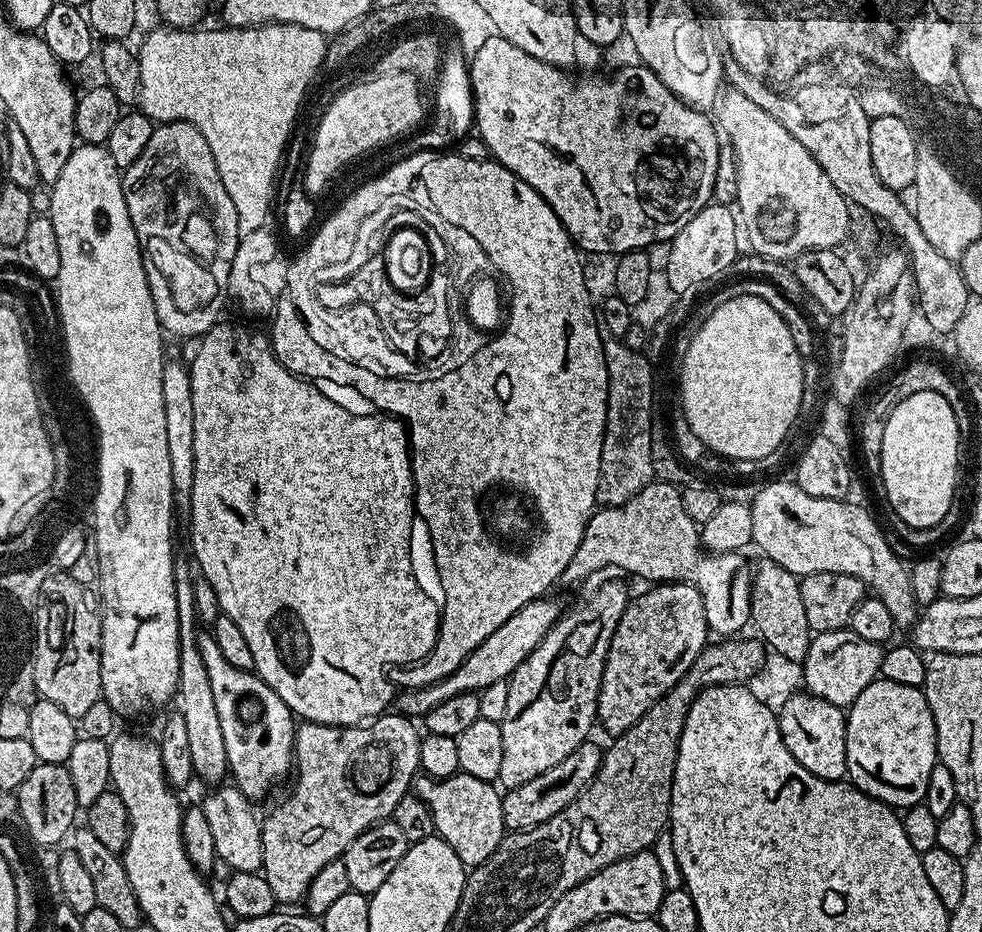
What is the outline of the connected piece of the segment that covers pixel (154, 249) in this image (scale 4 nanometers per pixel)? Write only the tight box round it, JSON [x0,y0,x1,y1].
[122,120,242,337]

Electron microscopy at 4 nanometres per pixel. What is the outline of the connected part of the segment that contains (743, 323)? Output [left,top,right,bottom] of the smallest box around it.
[680,294,805,460]

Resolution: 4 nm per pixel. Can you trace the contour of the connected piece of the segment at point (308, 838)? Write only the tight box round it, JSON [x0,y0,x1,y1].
[260,714,421,906]

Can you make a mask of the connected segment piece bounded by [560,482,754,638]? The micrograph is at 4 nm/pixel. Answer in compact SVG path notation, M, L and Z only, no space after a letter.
M653 482L643 488L634 498L625 504L613 508L601 507L593 512L588 519L586 530L582 534L582 542L578 542L578 551L570 558L570 566L560 575L560 584L580 584L591 578L595 572L603 568L621 568L624 572L633 572L649 582L684 581L697 588L702 596L705 607L706 622L709 629L717 637L732 638L744 627L749 627L751 616L751 594L753 565L747 560L747 555L739 552L710 552L700 543L700 529L682 510L681 489L672 484Z

